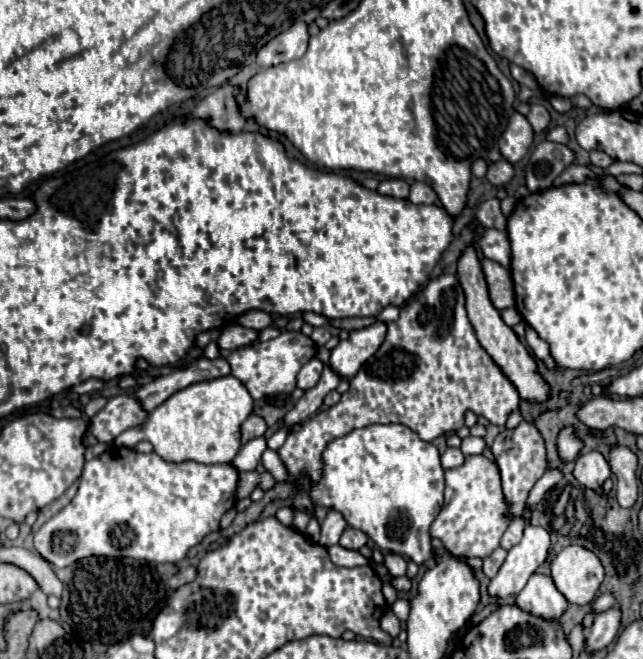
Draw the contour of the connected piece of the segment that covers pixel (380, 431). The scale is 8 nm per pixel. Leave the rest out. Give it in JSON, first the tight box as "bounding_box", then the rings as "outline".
{"bounding_box":[310,424,444,566],"outline":[[[372,424],[336,438],[322,454],[324,476],[310,488],[310,496],[324,508],[342,512],[348,526],[362,530],[378,548],[396,554],[406,554],[418,566],[432,556],[428,528],[438,516],[444,502],[444,470],[436,446],[420,440],[416,432],[402,424]]]}

